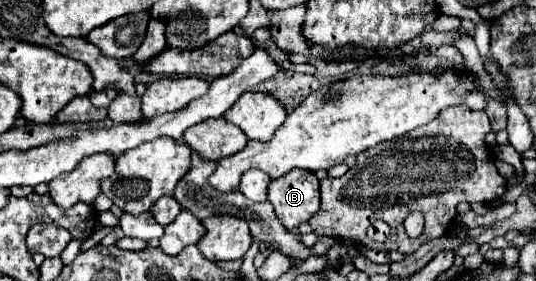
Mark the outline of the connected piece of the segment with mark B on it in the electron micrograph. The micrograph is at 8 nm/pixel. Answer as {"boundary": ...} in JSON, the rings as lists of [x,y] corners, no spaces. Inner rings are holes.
{"boundary":[[[292,169],[286,175],[270,181],[268,201],[286,229],[296,229],[316,215],[320,207],[320,181],[314,173]]]}

